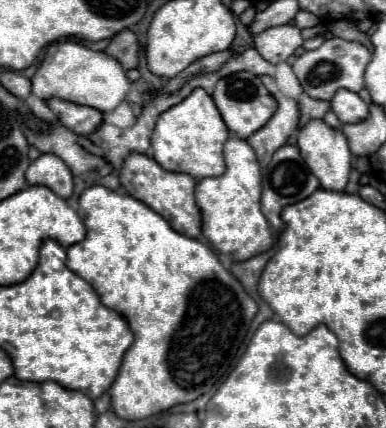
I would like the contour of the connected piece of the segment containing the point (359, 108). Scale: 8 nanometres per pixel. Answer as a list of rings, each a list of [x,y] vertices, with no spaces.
[[[337,90],[335,96],[329,100],[331,104],[331,110],[337,114],[337,118],[343,122],[343,124],[353,124],[353,122],[359,122],[367,116],[367,104],[359,98],[359,94],[351,92],[351,90]]]

